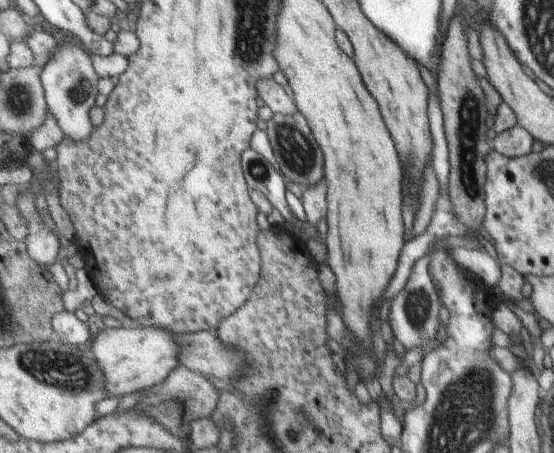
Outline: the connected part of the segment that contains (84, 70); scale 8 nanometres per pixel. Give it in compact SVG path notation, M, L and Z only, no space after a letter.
M66 41L53 52L44 66L42 83L46 92L46 101L53 117L63 129L65 137L76 141L91 138L93 129L89 112L99 96L99 78L90 54L84 46L73 41Z

